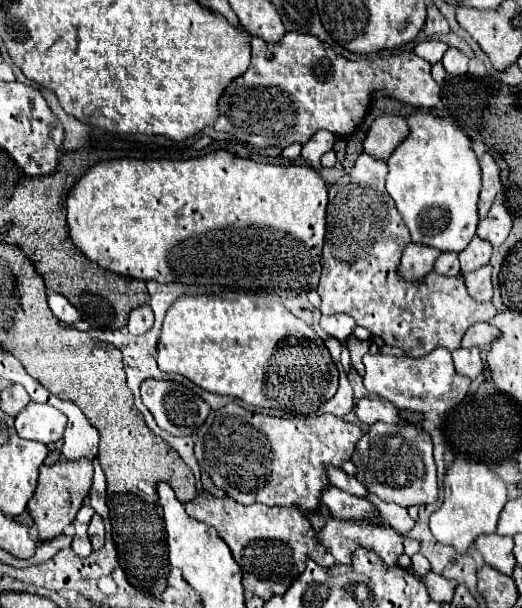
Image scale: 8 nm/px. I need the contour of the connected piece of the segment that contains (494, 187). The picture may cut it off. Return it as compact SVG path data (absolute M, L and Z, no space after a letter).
M486 154L480 158L480 170L482 170L482 190L480 190L480 202L478 202L478 216L484 218L494 198L502 190L502 182L500 182L500 168L496 166L492 156Z

